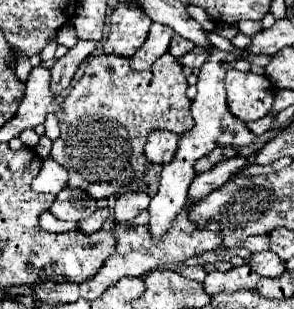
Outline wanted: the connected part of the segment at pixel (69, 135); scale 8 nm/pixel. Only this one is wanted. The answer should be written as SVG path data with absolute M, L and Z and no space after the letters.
M164 53L152 67L144 69L144 71L136 71L130 67L130 59L126 57L118 57L118 55L96 55L96 57L90 57L88 65L86 65L86 71L82 75L82 79L70 89L70 93L66 95L64 99L64 111L58 115L58 121L60 121L60 139L56 139L52 143L52 151L50 151L50 157L60 163L66 171L68 171L68 189L82 189L86 191L90 197L94 199L104 199L104 197L112 197L116 195L126 183L130 183L132 179L144 175L150 167L146 155L144 155L144 145L146 145L146 137L152 129L168 129L168 131L174 131L174 133L184 133L184 131L190 131L194 127L194 121L190 117L190 99L186 97L186 87L188 87L188 81L186 81L186 75L182 73L182 65L178 63L176 57L170 57L170 53Z

